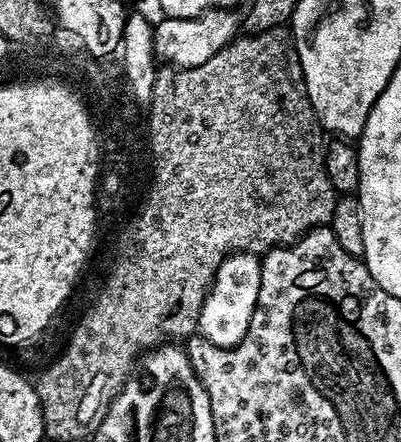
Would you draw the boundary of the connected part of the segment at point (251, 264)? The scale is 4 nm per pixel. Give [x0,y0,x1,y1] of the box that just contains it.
[197,254,261,349]

